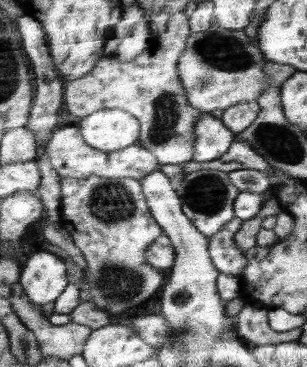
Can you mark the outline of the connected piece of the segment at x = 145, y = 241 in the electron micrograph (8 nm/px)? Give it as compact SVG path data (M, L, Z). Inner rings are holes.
M90 176L63 179L63 219L89 264L85 284L81 284L82 301L94 301L117 320L121 313L139 307L165 287L169 269L159 269L146 262L150 247L165 230L152 214L143 181L131 177Z

